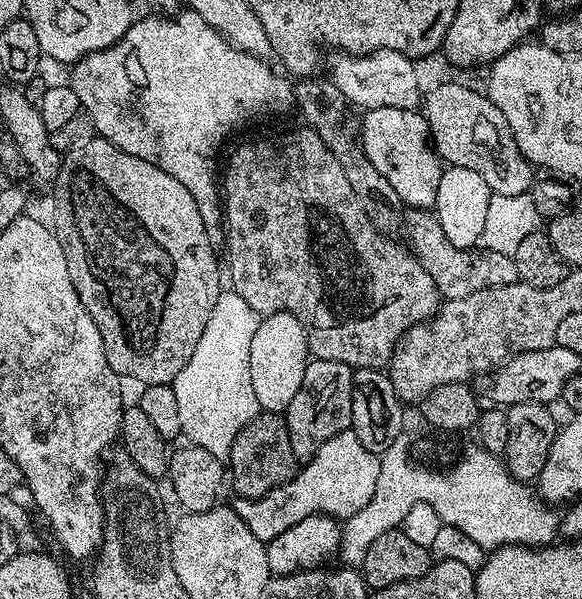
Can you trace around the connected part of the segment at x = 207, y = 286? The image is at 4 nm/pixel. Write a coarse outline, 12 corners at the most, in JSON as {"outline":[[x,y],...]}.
{"outline":[[102,137],[53,234],[109,365],[174,384],[221,294],[193,193]]}

